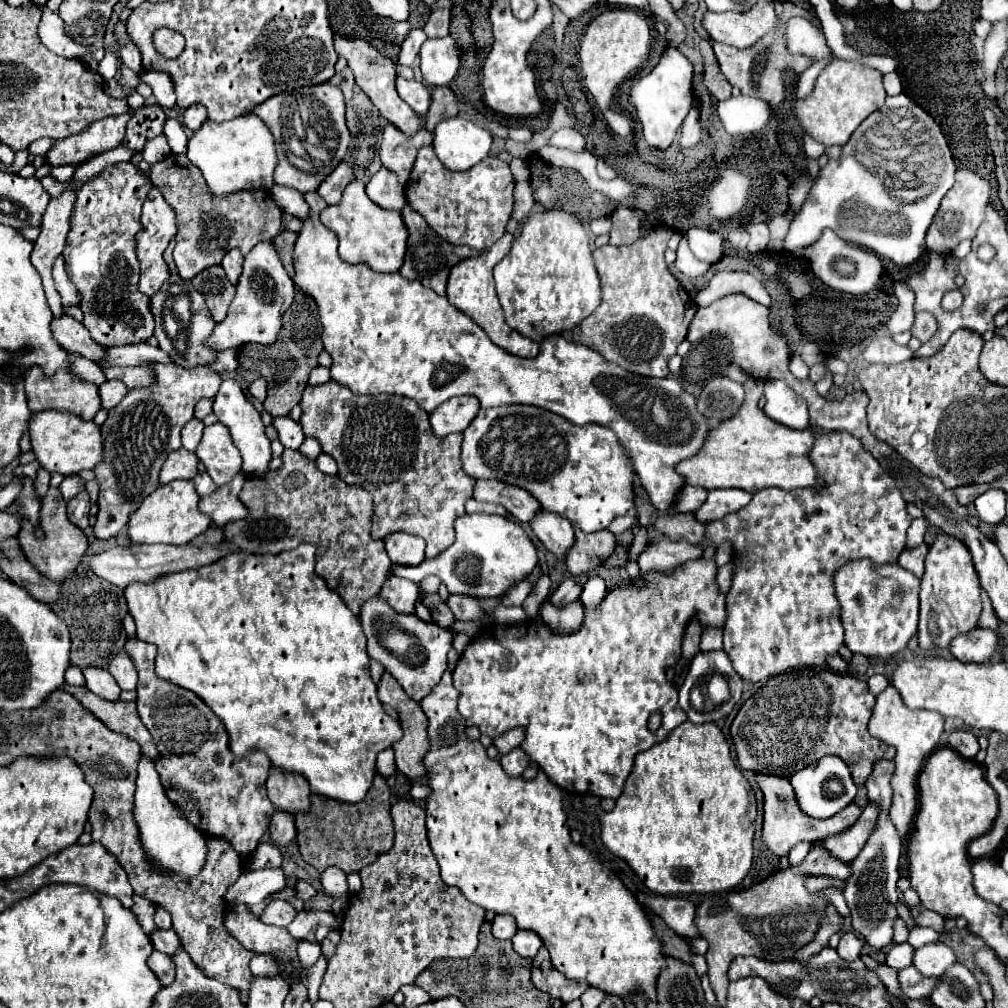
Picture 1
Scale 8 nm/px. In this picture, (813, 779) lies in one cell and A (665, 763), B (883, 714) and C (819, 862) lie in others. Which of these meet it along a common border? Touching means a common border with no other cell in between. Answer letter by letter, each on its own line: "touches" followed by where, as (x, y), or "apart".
A: apart
B: apart
C: apart

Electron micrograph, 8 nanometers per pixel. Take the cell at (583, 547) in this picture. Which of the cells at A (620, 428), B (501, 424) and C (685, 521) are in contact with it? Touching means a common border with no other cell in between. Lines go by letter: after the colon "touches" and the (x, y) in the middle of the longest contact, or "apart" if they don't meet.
A: apart
B: touches (588, 532)
C: apart

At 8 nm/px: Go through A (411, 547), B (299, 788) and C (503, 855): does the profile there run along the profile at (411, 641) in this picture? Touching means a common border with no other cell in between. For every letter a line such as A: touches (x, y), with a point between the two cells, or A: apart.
A: apart
B: apart
C: touches (433, 687)

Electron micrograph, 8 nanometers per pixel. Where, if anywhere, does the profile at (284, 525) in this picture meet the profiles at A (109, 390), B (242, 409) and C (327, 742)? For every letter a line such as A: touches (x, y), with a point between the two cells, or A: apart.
A: apart
B: touches (258, 476)
C: touches (316, 571)

